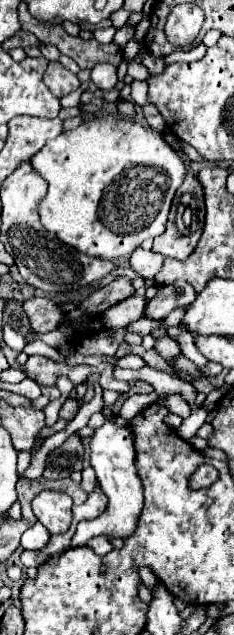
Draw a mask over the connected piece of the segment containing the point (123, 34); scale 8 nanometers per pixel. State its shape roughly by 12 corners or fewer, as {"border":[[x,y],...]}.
{"border":[[125,24],[115,32],[113,42],[125,46],[133,34],[135,26]]}

